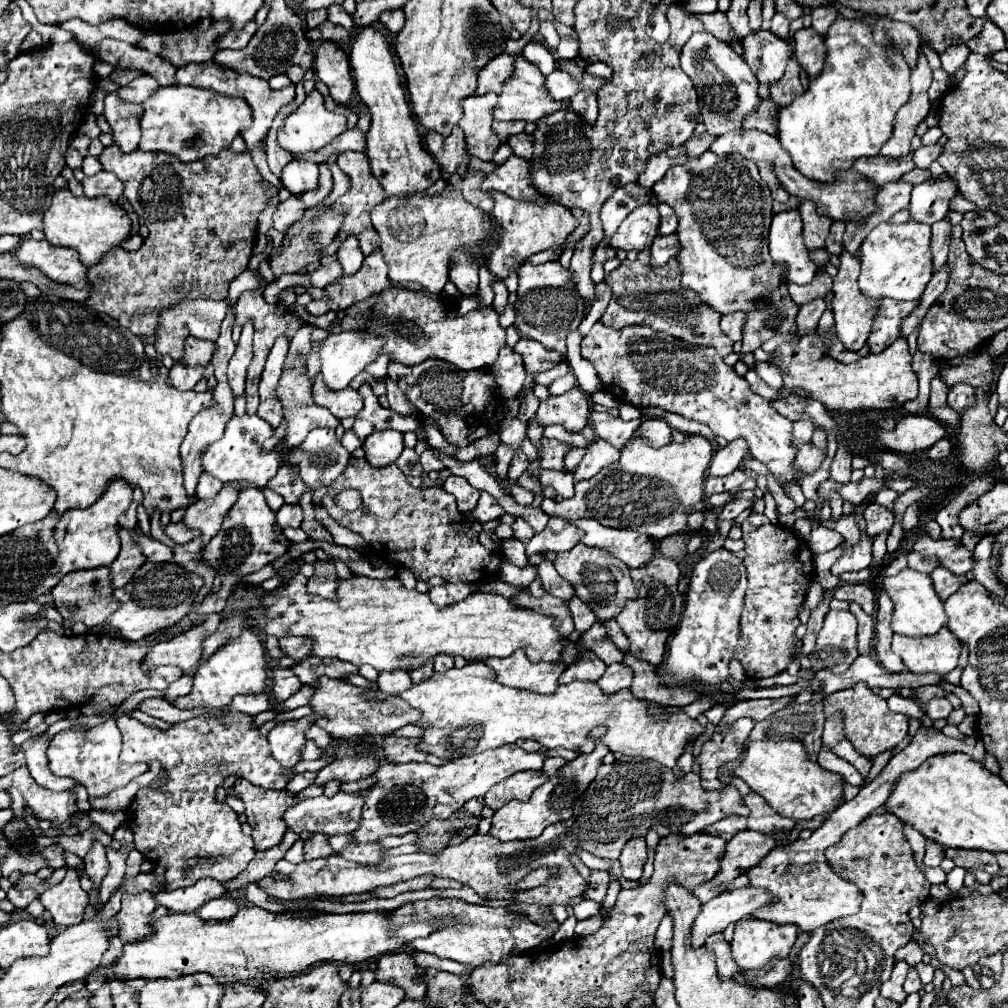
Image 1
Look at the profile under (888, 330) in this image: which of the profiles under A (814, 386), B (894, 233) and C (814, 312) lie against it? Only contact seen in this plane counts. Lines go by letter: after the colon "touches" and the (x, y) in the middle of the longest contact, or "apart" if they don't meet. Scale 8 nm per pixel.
A: touches (885, 348)
B: touches (898, 300)
C: apart

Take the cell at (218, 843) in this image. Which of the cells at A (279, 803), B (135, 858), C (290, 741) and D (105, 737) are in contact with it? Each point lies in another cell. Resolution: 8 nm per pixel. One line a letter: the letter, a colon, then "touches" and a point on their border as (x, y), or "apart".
A: touches (260, 785)
B: touches (140, 853)
C: touches (273, 756)
D: touches (122, 746)

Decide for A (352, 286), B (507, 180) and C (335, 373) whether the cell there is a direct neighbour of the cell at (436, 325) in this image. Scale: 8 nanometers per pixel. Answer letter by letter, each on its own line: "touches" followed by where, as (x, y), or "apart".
A: touches (367, 297)
B: apart
C: touches (372, 332)

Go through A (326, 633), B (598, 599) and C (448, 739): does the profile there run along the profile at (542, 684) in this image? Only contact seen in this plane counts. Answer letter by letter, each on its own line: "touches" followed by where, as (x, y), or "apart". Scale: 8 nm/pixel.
A: touches (525, 655)
B: apart
C: touches (514, 687)

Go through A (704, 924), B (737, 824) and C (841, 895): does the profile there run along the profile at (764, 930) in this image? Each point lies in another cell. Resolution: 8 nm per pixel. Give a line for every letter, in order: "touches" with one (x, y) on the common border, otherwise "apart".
A: touches (743, 917)
B: apart
C: touches (775, 923)

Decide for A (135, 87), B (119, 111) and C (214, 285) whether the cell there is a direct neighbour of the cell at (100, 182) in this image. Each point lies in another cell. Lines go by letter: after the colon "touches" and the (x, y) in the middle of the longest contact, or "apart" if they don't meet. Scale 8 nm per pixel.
A: apart
B: apart
C: touches (117, 177)

